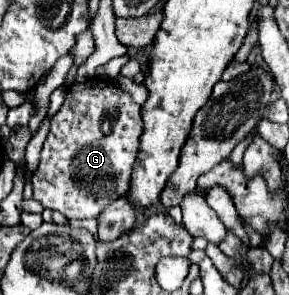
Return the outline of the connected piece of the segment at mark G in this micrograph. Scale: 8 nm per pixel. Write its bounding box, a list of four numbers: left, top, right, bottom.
[30,77,142,219]

